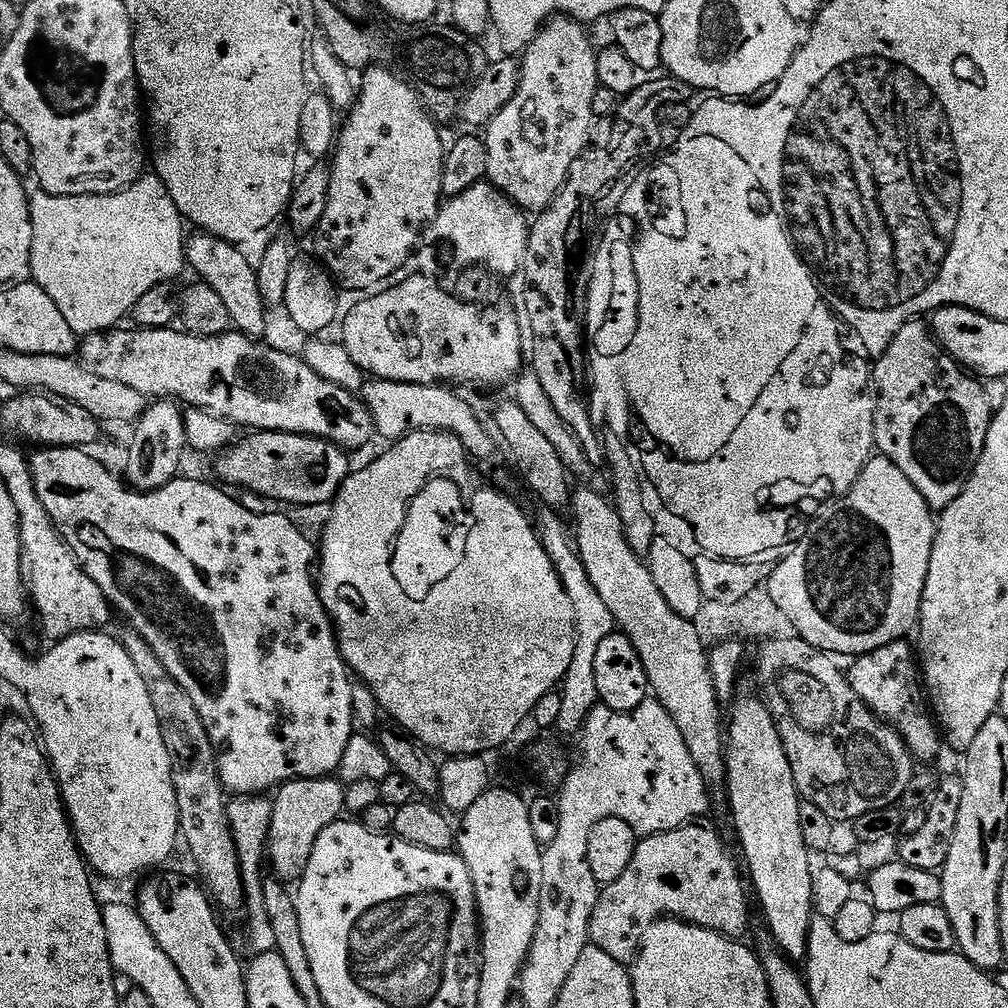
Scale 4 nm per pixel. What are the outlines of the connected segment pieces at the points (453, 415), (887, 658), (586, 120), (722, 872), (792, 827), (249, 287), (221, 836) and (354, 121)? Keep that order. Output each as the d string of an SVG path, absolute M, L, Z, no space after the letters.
M369 379L362 389L364 405L370 410L376 427L376 436L385 436L388 442L401 440L411 432L453 432L462 442L465 453L473 461L492 460L496 456L497 437L476 417L476 412L459 396L459 391L435 384L399 384L393 380Z
M907 639L895 640L853 659L852 672L849 671L847 677L854 694L858 694L858 698L862 698L881 720L900 733L917 761L932 760L939 754L940 744L942 748L942 733L926 703L926 692L916 665L917 653L908 643Z
M553 16L540 29L539 38L524 49L516 93L510 98L510 102L506 102L504 109L487 124L485 132L488 133L483 133L482 139L488 151L487 179L525 213L539 214L546 206L550 206L550 202L560 193L560 187L566 182L570 166L574 166L574 162L588 144L588 135L592 132L594 123L594 94L600 87L596 65L597 49L591 48L584 41L588 32L585 25L571 16Z
M704 822L685 824L684 827L669 832L656 830L653 831L653 836L648 836L645 840L643 837L637 843L634 858L630 858L630 866L622 870L622 878L618 878L612 884L603 885L598 902L594 906L594 914L590 918L588 934L591 943L606 950L610 958L626 966L631 965L636 958L636 951L640 949L640 939L644 936L645 930L661 918L685 920L688 924L697 924L721 932L723 936L743 937L743 932L748 928L750 896L746 891L741 869L740 872L736 869L719 830L712 824L700 823Z
M744 696L732 708L732 721L726 724L726 789L728 804L732 807L732 824L736 827L736 836L740 839L740 848L744 851L744 860L748 863L746 876L750 881L754 900L760 903L764 911L764 920L768 923L771 943L775 944L789 960L800 962L808 954L808 935L814 909L812 906L813 857L802 838L799 825L799 806L802 797L796 791L794 774L786 758L784 743L780 737L780 725L772 716L763 699Z
M193 233L185 243L185 259L187 265L199 275L197 276L203 283L208 284L212 290L225 303L226 308L230 311L233 327L252 339L261 339L263 333L267 333L268 307L263 302L258 288L256 268L253 263L241 253L243 252L237 245L225 242L214 235L208 233Z
M124 630L124 633L119 633L118 639L126 654L130 654L130 662L134 662L142 682L146 682L146 694L150 694L154 714L158 714L158 726L162 726L162 738L170 754L174 794L178 798L180 834L183 843L188 843L193 862L200 867L199 879L217 909L236 912L240 908L241 911L246 903L239 852L227 820L226 789L220 783L216 751L210 742L210 734L194 702L190 702L190 694L186 694L186 690L170 678L166 666L158 662L158 654L150 650L146 638L137 632Z
M373 66L363 73L364 81L359 81L356 102L347 113L348 121L345 124L343 121L334 145L328 201L314 229L314 252L341 289L368 292L391 281L391 276L411 256L413 259L422 233L442 205L440 183L446 144L440 141L441 129L411 83L395 74L388 66Z

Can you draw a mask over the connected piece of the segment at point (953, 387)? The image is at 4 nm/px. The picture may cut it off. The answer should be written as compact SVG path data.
M923 319L907 320L894 334L890 346L879 353L877 362L871 369L874 381L874 434L879 455L885 456L926 498L928 507L943 510L962 494L974 466L984 449L988 427L994 415L990 402L986 402L983 383L975 375L969 374L941 348L931 327Z

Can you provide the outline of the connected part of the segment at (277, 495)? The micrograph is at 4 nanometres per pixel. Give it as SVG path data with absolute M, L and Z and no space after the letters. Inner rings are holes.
M256 430L241 435L223 449L215 460L216 472L225 480L225 485L237 484L248 492L257 492L268 500L281 500L284 504L328 506L350 475L348 456L345 449L331 444L329 440L321 440L319 436Z

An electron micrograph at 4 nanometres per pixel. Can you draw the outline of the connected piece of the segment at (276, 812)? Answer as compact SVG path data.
M319 776L309 780L287 780L275 789L272 800L273 816L270 822L266 856L272 862L275 879L285 885L295 885L306 874L310 854L314 854L314 842L318 834L345 815L345 785L332 776Z

